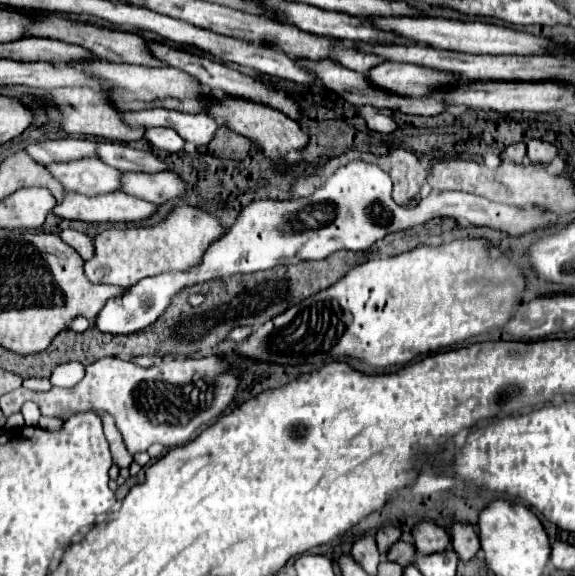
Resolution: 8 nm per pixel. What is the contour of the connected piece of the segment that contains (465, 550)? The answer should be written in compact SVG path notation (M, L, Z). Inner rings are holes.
M454 522L450 528L450 540L452 548L462 560L474 558L474 554L480 550L480 540L470 522Z

